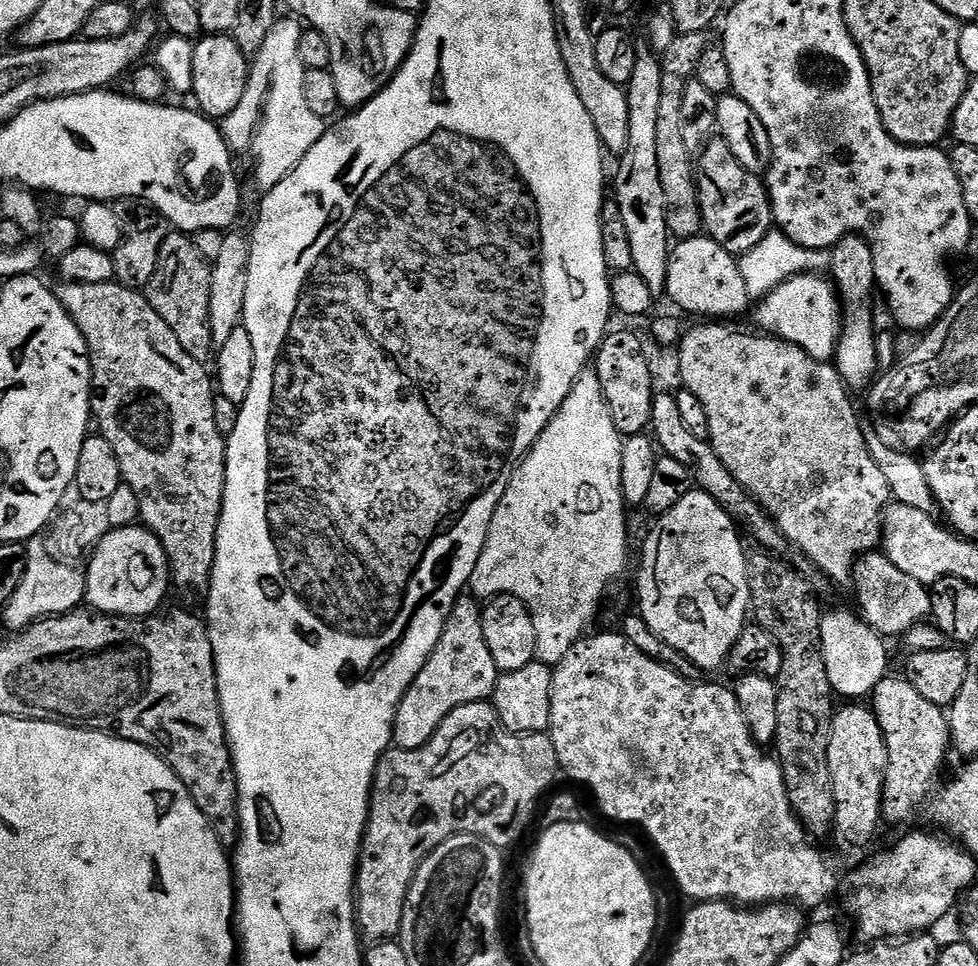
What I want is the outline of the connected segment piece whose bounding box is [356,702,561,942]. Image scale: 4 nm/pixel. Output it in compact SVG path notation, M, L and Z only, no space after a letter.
M488 702L458 706L458 710L451 712L442 722L442 726L438 726L434 738L430 738L430 742L426 742L426 746L422 746L418 750L389 747L388 751L380 757L376 767L376 779L372 782L372 800L368 803L368 825L360 847L360 862L356 866L356 927L361 937L368 942L396 940L399 937L402 914L406 906L406 894L410 890L418 866L437 846L449 840L451 836L477 836L486 842L495 844L501 850L507 850L523 834L524 827L532 820L532 815L535 812L537 815L538 805L541 803L540 795L555 782L556 772L558 776L560 771L561 766L551 735L543 732L511 732L498 718L496 709Z

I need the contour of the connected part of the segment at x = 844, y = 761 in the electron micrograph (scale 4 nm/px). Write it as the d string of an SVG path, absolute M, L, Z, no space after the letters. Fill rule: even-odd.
M848 702L844 709L833 715L832 737L829 742L829 770L833 782L834 802L836 803L835 831L848 844L868 844L876 836L876 831L882 825L880 807L884 801L884 771L888 765L886 742L878 720L871 707L860 702Z

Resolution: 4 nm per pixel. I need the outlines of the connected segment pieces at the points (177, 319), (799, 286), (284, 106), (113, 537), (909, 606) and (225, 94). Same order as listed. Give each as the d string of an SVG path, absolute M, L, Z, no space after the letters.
M172 230L162 242L154 278L150 278L146 289L150 306L154 306L154 310L158 310L158 318L162 318L162 322L174 330L174 338L182 342L182 350L186 350L190 358L201 362L211 361L214 356L210 330L211 278L211 263L198 254L191 235Z
M820 274L795 276L782 282L782 286L778 286L769 296L763 297L755 308L756 324L760 327L757 329L796 344L815 360L828 362L835 357L842 327L842 309L831 279Z
M277 19L270 34L266 34L266 42L262 42L260 57L254 68L260 72L268 72L268 97L264 100L264 117L256 128L256 137L252 140L252 152L256 155L256 184L260 190L278 186L282 178L286 178L310 154L314 142L322 138L326 131L325 117L314 114L310 106L306 106L304 93L304 74L302 58L298 58L298 38L302 31L299 19Z
M133 526L130 528L113 528L102 537L90 552L86 575L88 577L87 603L95 611L107 612L109 616L130 616L133 618L143 618L151 616L157 611L156 608L164 600L164 595L170 588L170 565L168 555L158 542L158 538L150 529L143 526Z
M883 551L865 552L852 569L851 583L856 584L856 600L860 603L859 615L875 632L885 638L903 637L915 624L923 624L932 615L931 591L918 578L902 574Z
M231 34L225 35L201 35L195 41L193 50L193 88L191 95L196 96L195 107L203 115L211 118L213 121L223 121L225 116L231 116L238 110L238 106L245 103L244 95L248 92L248 68L250 72L250 58L238 50L238 42L234 42Z

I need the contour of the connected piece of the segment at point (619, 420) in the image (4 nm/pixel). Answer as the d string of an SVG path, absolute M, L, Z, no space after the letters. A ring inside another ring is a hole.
M609 331L600 341L594 357L594 370L598 374L598 382L602 382L602 394L608 403L610 418L614 418L614 426L619 430L621 437L639 436L652 422L652 368L648 365L648 356L644 353L644 344L632 332Z

